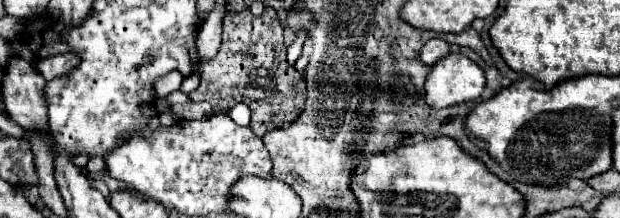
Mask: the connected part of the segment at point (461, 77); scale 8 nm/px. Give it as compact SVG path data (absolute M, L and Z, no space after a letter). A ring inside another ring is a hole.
M462 53L440 57L426 77L426 105L444 109L480 97L484 71Z

